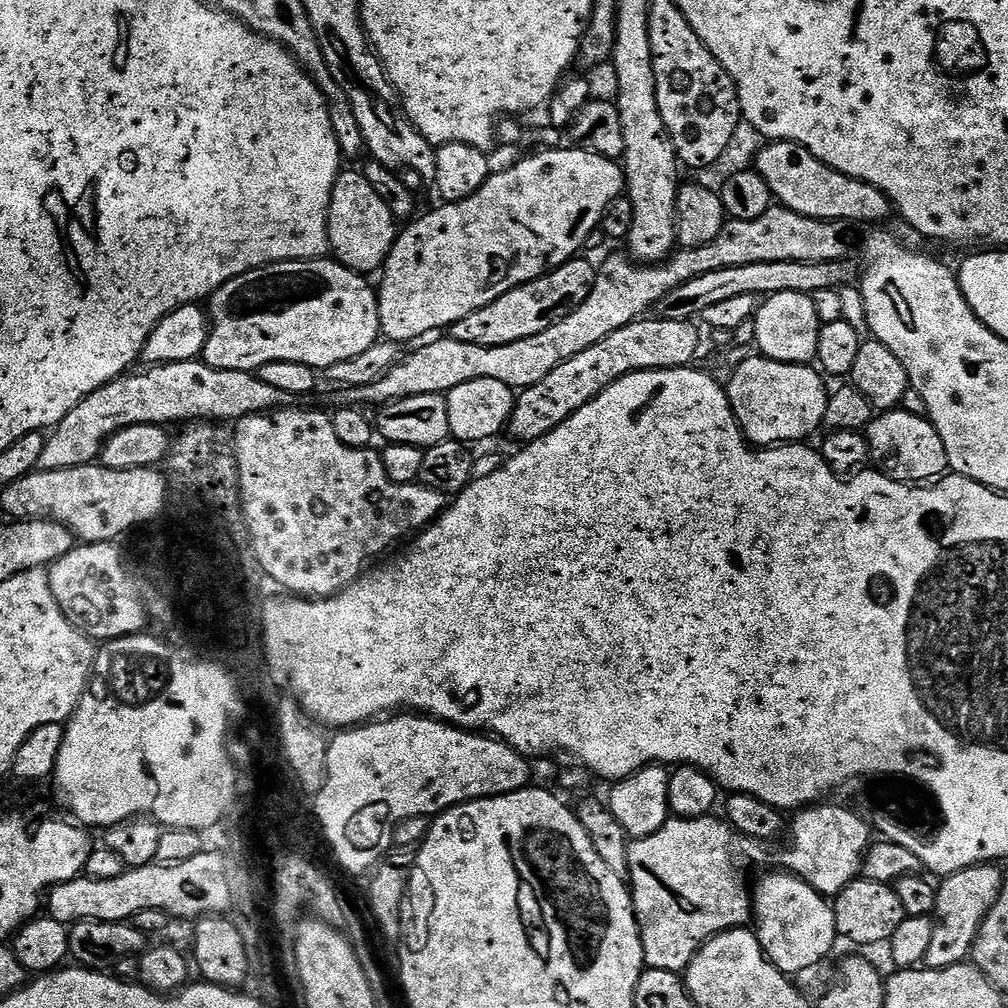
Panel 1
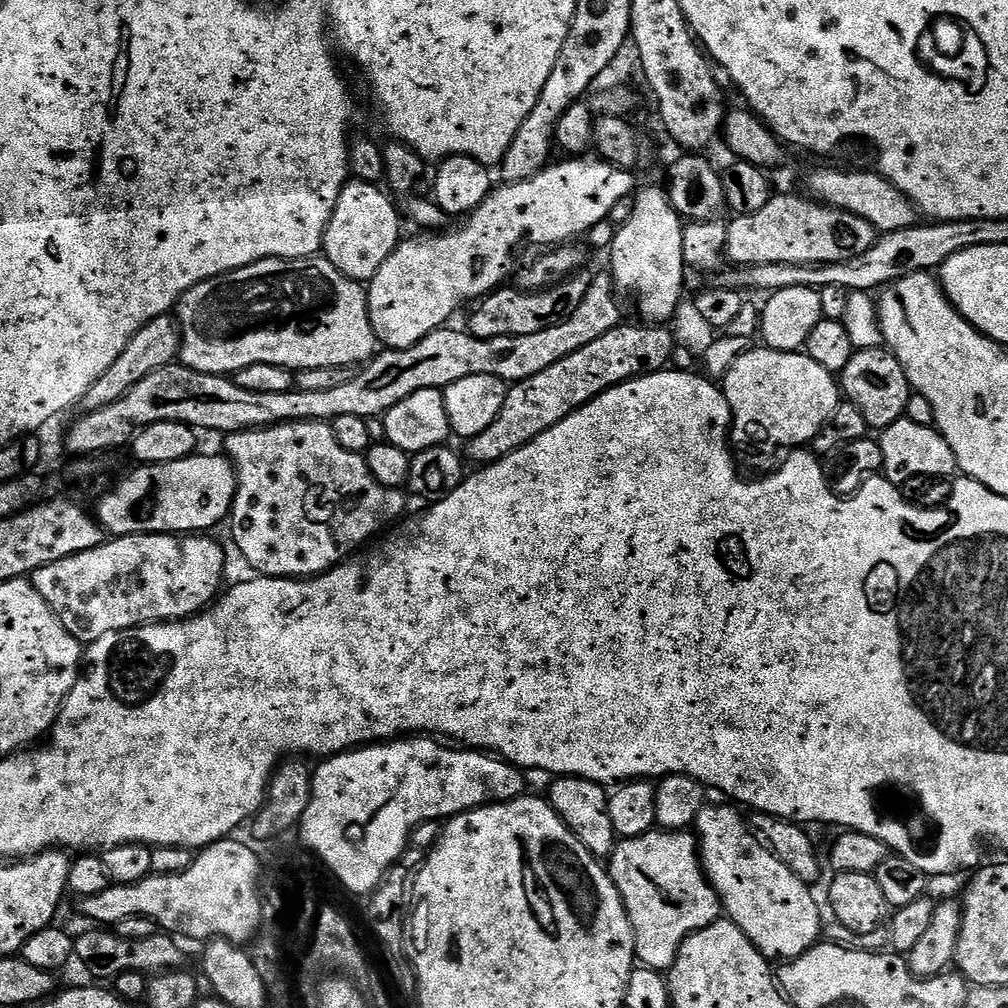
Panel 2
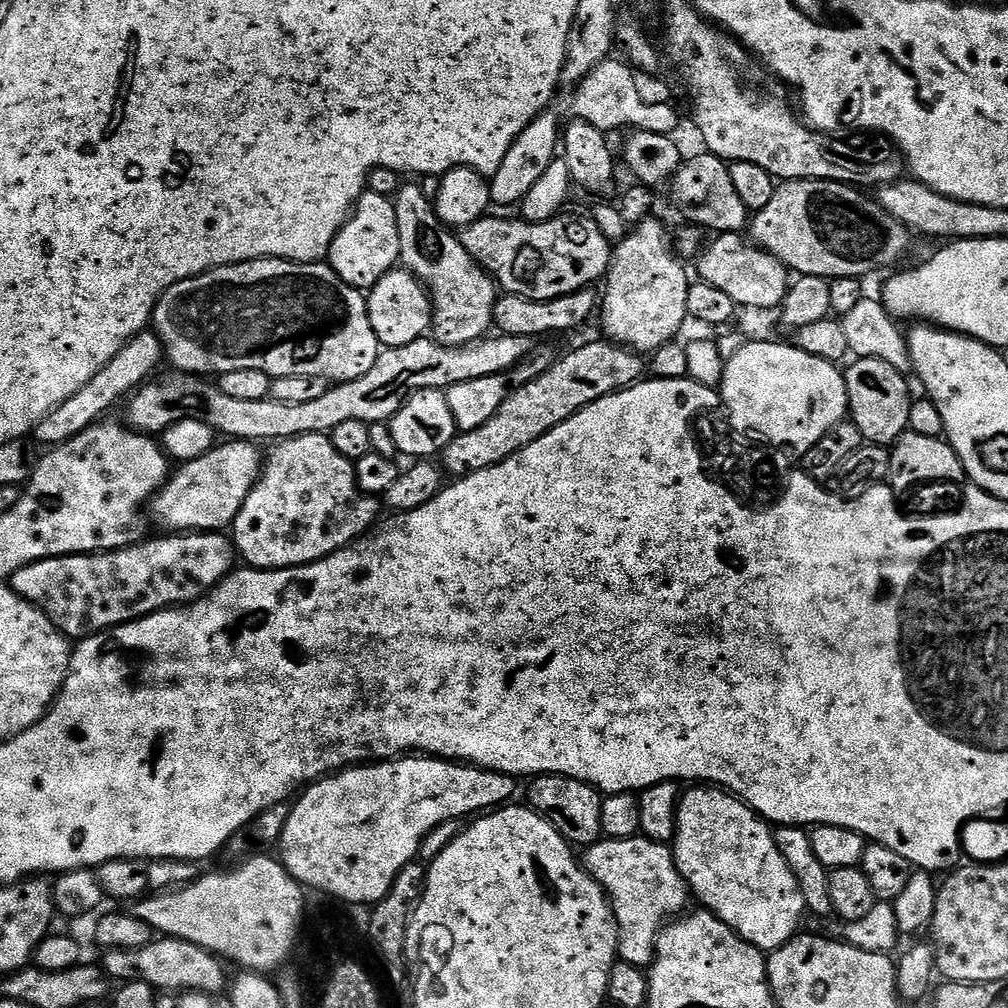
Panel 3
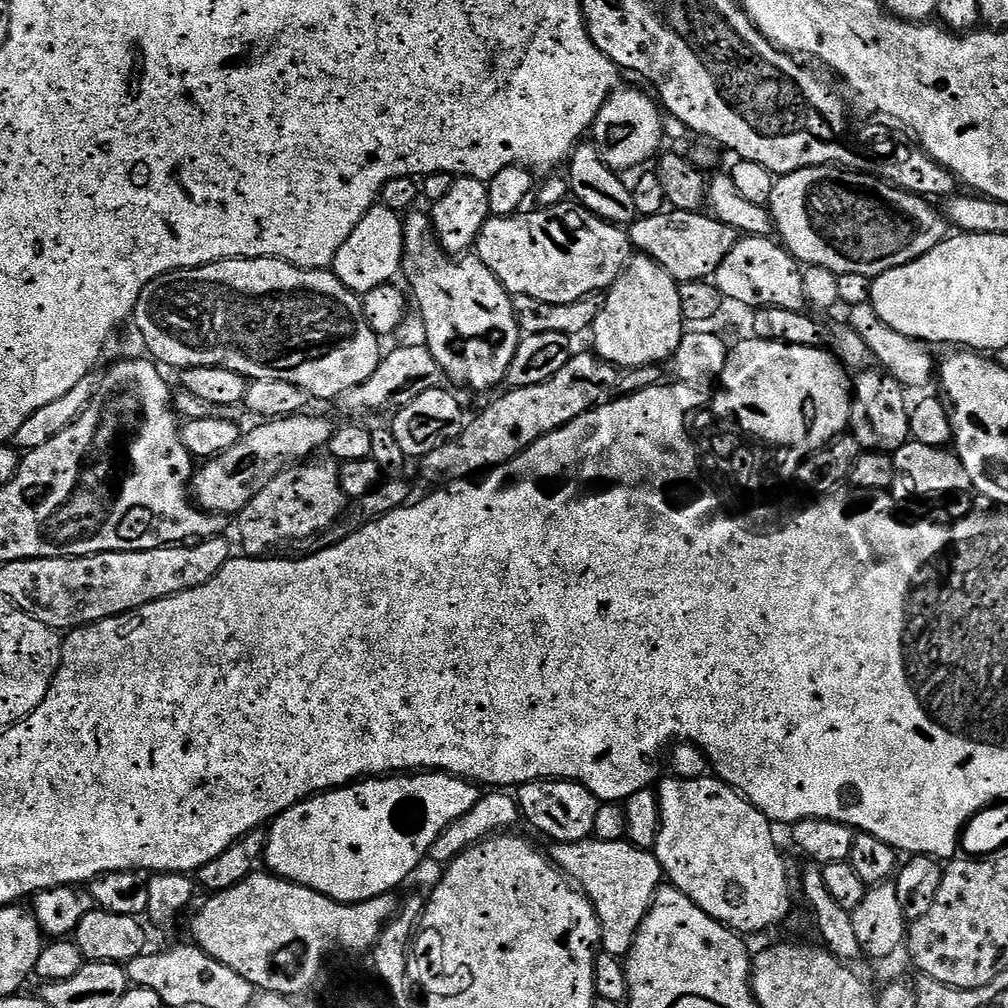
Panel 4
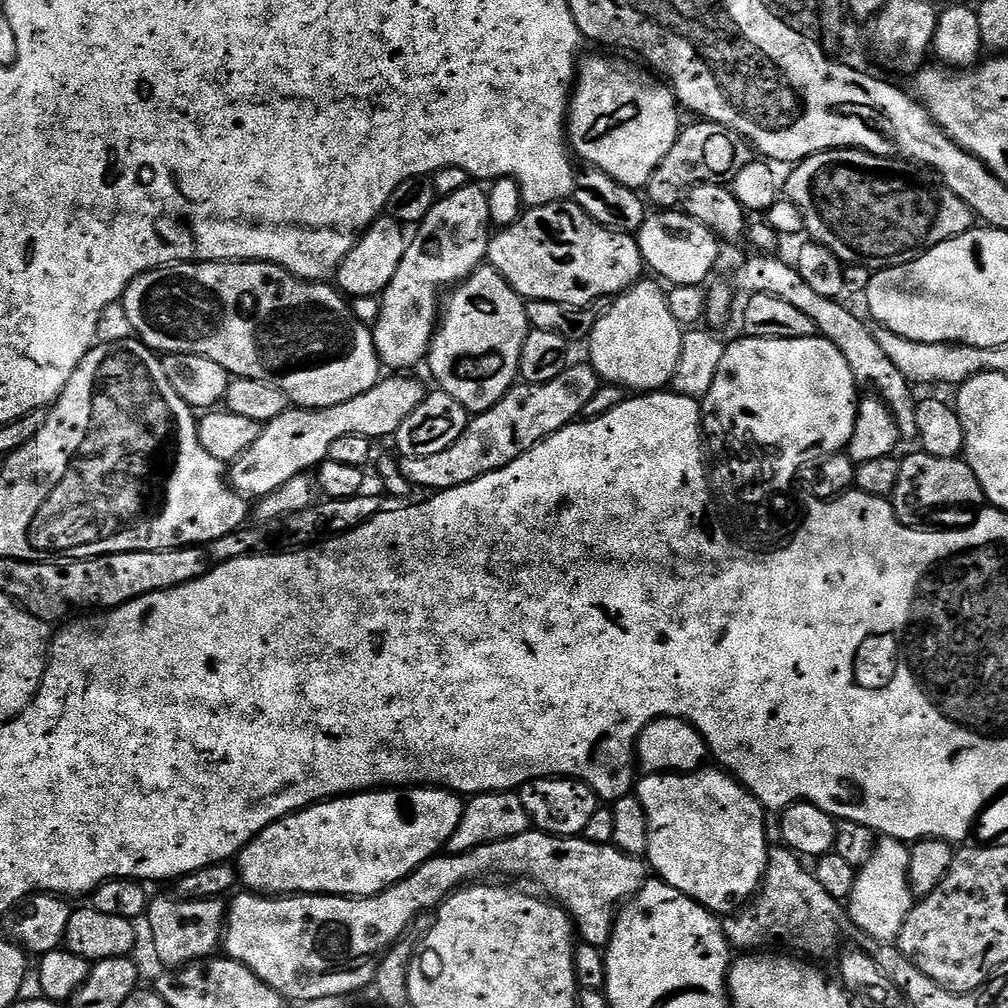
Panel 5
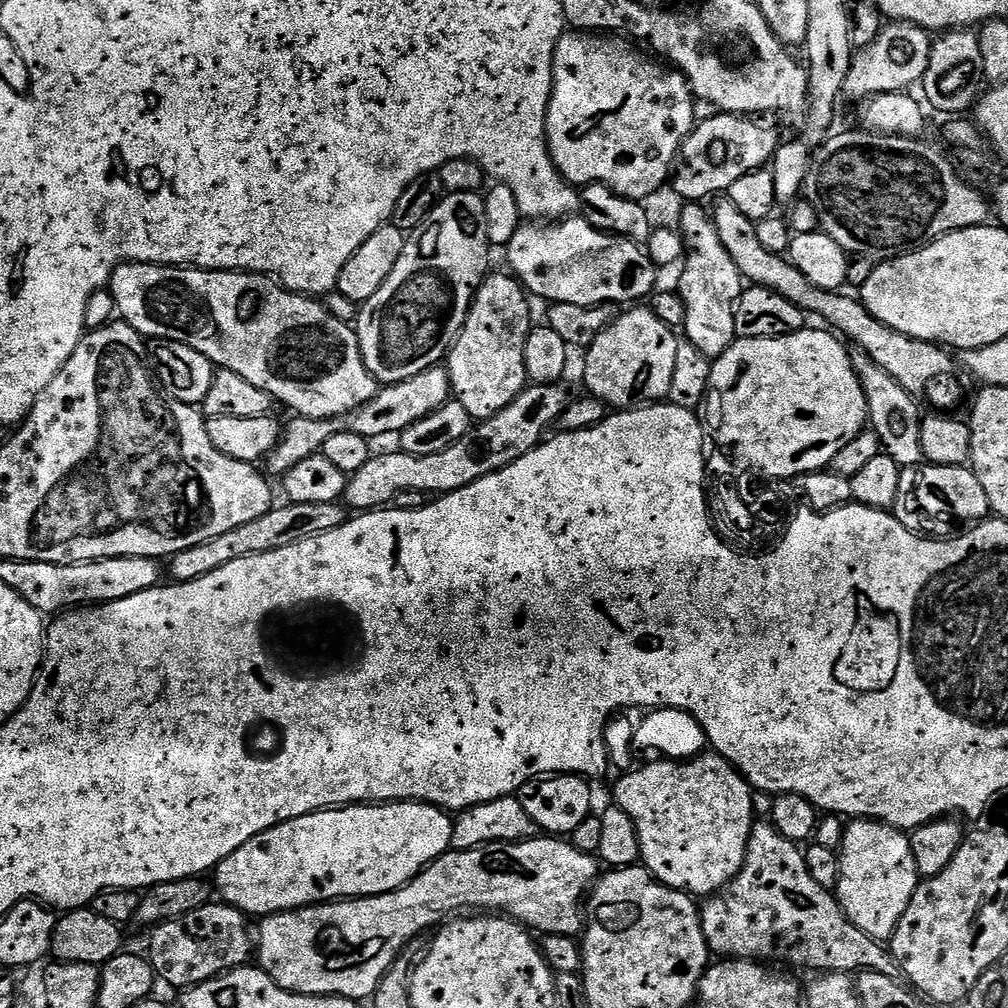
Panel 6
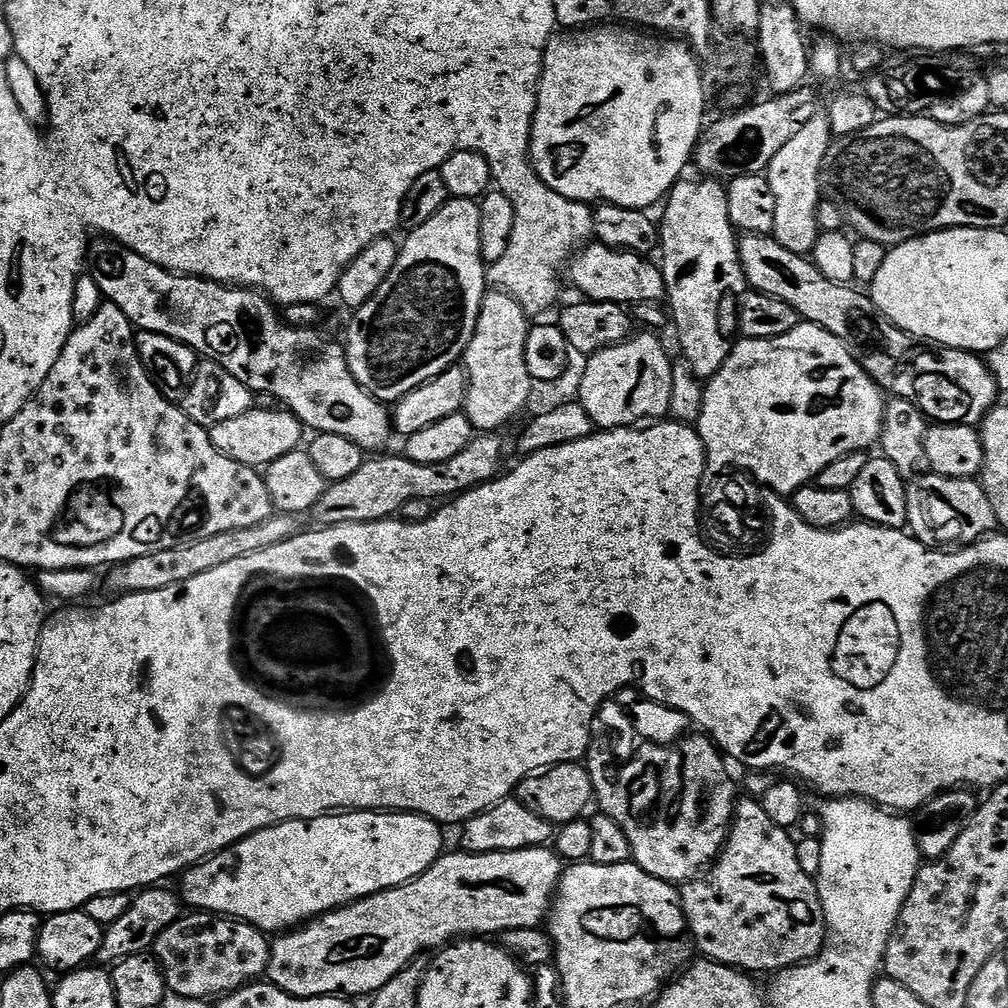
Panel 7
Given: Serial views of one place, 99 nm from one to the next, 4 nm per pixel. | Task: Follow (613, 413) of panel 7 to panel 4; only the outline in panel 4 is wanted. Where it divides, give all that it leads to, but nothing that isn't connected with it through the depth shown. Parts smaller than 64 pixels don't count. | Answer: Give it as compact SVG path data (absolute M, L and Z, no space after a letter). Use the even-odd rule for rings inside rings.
M643 254L633 255L620 273L620 277L615 280L611 288L607 289L602 310L592 324L595 335L595 355L621 370L650 368L654 364L664 364L673 359L679 343L682 342L685 334L684 320L680 284L651 257Z

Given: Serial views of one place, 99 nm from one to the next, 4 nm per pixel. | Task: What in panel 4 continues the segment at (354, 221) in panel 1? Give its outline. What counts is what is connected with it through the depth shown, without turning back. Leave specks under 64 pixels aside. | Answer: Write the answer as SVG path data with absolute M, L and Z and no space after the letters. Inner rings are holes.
M375 203L372 209L354 226L350 238L342 242L332 263L331 272L338 282L351 292L363 294L378 290L378 286L391 284L401 275L404 262L404 221L401 213L390 210L382 203Z

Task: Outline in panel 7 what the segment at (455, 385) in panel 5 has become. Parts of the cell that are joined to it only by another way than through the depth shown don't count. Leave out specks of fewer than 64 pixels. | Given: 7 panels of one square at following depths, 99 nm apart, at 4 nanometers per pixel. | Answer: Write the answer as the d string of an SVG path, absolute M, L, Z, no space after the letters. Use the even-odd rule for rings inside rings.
M492 290L485 295L476 333L462 357L462 367L468 373L468 393L462 411L477 433L499 433L528 407L533 384L530 370L526 370L529 327L530 317L510 294Z

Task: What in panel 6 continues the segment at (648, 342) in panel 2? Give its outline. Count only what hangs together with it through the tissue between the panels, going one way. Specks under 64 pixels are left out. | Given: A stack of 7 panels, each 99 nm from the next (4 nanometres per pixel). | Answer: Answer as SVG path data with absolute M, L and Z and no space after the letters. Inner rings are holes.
M564 382L555 384L532 384L520 393L506 410L494 414L489 420L481 420L469 428L468 434L454 446L442 450L442 454L415 456L399 450L385 456L373 455L362 466L362 470L348 476L348 486L344 489L343 503L349 509L361 512L375 512L391 505L396 495L403 491L425 494L443 494L462 490L522 458L534 450L549 435L548 427L555 425L560 415L567 410L574 399L573 389Z

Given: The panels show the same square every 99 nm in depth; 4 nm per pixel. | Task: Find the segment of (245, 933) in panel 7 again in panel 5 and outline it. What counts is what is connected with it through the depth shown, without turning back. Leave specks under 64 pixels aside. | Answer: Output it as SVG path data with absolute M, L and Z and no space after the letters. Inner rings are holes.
M153 895L148 902L146 921L152 935L152 952L164 970L179 970L197 960L215 957L221 951L226 923L223 899L177 900L175 895Z

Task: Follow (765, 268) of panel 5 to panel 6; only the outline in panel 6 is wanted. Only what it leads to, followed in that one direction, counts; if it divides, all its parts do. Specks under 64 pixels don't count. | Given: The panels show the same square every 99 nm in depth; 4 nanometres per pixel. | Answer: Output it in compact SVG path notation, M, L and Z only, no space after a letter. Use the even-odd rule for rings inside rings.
M853 351L851 357L864 396L868 400L868 424L871 431L878 434L883 455L894 458L901 470L925 463L922 454L922 411L920 412L921 405L917 397L911 396L898 381L890 378L890 374L886 374L886 370L882 370L882 366L878 366L878 362L874 362L874 358L870 358L865 352Z

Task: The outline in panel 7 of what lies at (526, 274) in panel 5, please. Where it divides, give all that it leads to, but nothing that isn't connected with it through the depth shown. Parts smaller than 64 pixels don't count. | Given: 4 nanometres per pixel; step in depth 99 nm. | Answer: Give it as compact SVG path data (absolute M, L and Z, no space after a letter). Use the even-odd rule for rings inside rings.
M592 242L592 243L589 243L587 246L581 248L579 252L573 255L570 263L567 265L567 268L566 268L566 276L567 276L567 279L568 279L568 276L570 279L572 279L572 284L574 287L577 288L578 291L581 292L582 294L581 297L584 297L590 300L597 300L598 302L614 302L615 304L623 304L625 306L635 306L635 305L641 304L643 300L645 300L646 302L654 302L655 304L659 304L661 303L661 301L665 299L665 296L666 296L666 293L664 290L664 273L663 271L661 271L659 267L657 267L657 265L655 268L655 266L652 265L651 262L648 260L651 260L651 259L645 258L643 255L641 255L641 253L638 253L638 252L621 252L620 249L618 248L607 248L607 246L605 246L602 243Z

